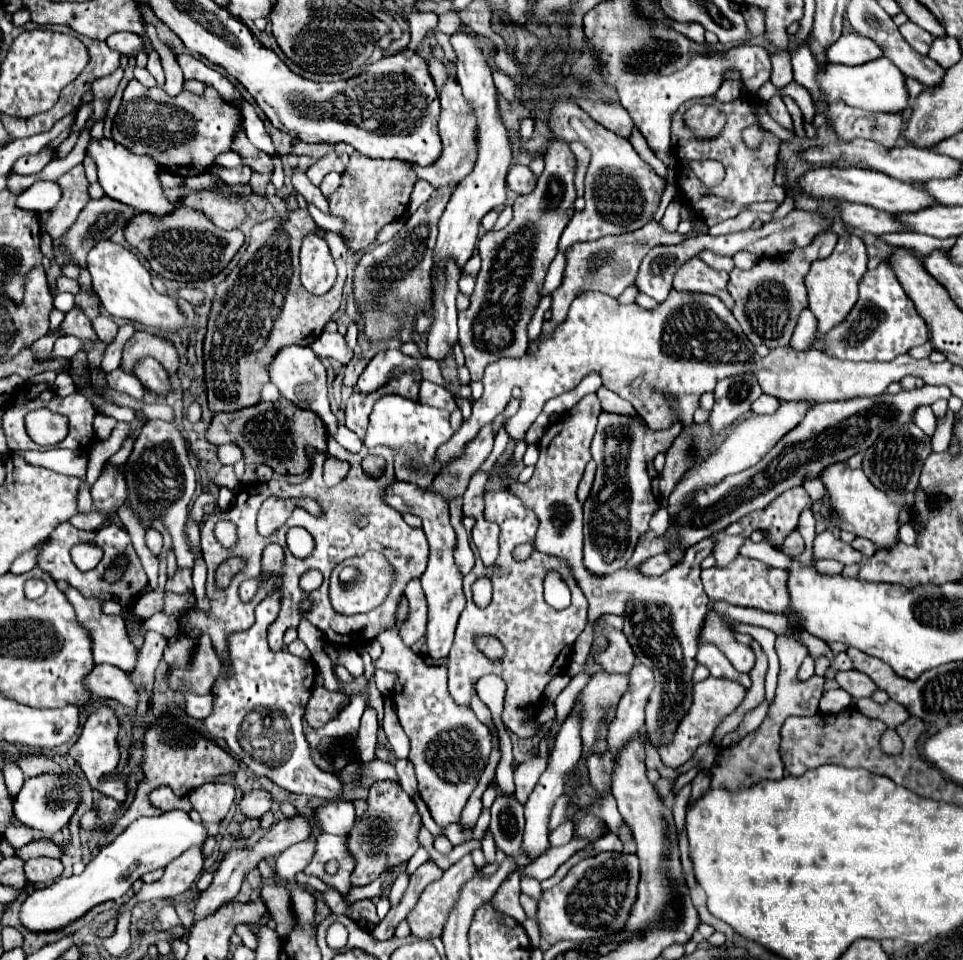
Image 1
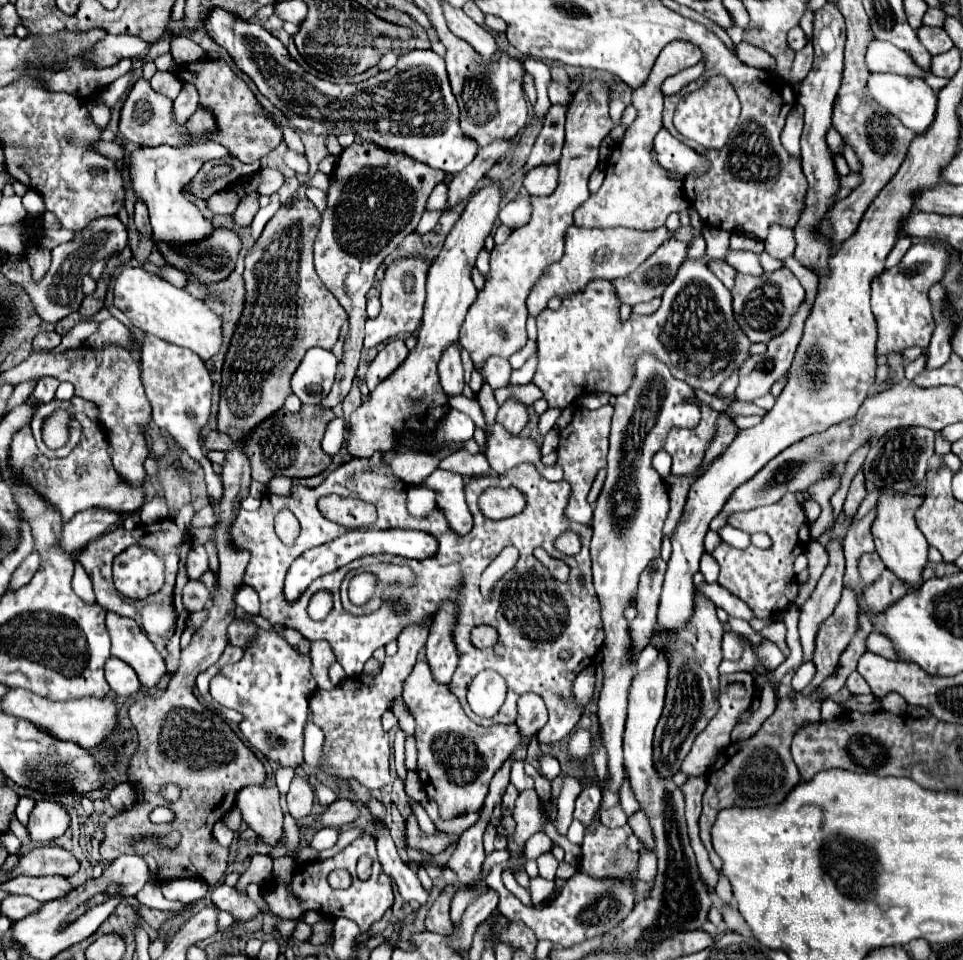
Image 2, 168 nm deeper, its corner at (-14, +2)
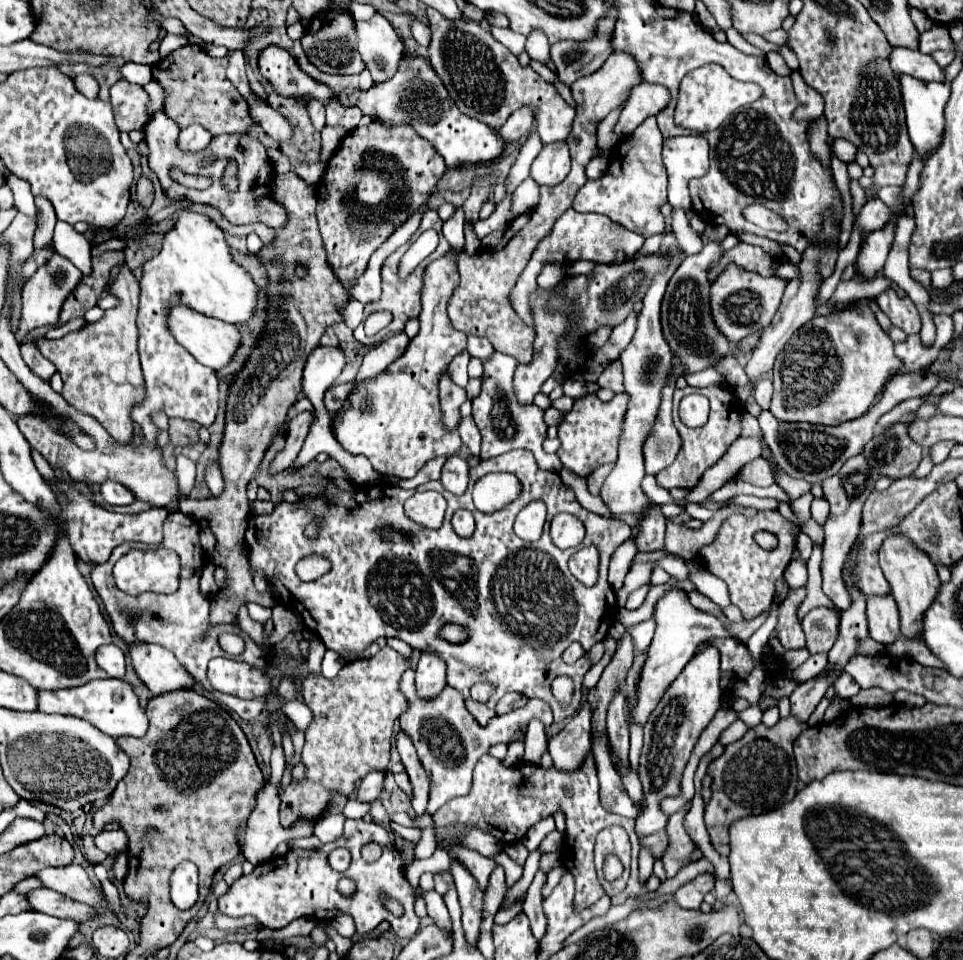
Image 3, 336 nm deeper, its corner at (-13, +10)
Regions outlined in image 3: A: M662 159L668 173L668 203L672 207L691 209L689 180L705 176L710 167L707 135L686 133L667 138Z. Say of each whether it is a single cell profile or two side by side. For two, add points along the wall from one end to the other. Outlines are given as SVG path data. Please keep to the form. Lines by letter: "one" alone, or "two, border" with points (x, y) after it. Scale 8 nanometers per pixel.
A: one

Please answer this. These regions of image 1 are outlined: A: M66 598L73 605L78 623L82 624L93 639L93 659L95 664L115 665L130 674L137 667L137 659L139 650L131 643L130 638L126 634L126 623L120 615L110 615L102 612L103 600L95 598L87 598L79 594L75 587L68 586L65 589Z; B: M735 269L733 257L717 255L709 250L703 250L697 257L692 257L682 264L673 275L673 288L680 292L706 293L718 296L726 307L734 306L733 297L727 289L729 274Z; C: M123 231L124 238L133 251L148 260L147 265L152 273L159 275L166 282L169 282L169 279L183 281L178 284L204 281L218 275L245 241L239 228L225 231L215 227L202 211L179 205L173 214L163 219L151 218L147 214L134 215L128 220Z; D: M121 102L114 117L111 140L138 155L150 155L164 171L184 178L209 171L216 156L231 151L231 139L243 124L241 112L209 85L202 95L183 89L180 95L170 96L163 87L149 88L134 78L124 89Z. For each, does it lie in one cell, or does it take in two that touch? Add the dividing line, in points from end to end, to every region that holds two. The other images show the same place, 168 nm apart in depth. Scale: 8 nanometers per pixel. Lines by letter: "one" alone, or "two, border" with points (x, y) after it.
A: one
B: two, border (698, 257), (713, 268), (725, 270), (729, 273)
C: one
D: one

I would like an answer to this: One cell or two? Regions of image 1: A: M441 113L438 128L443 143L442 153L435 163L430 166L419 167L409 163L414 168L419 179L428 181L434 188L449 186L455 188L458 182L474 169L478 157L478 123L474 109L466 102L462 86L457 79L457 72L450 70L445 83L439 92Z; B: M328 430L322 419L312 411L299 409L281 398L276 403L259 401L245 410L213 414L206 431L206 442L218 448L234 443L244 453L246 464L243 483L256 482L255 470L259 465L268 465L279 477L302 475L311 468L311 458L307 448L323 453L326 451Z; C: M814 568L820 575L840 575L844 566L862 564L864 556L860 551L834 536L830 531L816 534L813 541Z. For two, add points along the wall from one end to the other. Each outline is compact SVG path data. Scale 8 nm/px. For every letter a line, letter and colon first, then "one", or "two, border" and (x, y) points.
A: one
B: one
C: two, border (815, 560), (817, 558), (833, 558), (839, 560), (844, 565)

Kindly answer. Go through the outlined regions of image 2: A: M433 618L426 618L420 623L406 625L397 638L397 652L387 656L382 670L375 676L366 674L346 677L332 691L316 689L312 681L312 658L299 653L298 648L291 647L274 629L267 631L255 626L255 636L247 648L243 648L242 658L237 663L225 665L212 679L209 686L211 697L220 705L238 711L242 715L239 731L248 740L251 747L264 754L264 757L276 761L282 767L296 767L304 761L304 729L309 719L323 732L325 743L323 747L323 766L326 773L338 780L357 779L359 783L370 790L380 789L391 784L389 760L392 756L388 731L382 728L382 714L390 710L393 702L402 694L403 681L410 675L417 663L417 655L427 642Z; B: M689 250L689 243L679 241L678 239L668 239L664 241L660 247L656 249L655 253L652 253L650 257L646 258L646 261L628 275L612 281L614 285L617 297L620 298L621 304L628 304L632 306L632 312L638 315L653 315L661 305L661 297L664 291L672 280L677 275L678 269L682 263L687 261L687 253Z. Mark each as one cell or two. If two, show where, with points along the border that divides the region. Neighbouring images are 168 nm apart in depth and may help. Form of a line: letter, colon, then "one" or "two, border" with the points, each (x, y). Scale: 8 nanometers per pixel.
A: two, border (317, 689), (311, 695), (308, 702), (310, 718)
B: two, border (660, 298), (656, 296), (653, 299), (642, 301), (632, 306)

